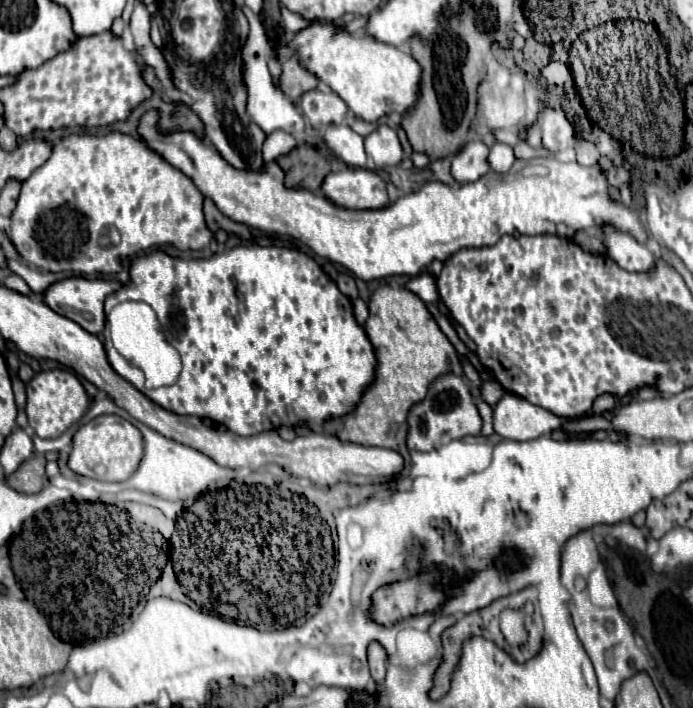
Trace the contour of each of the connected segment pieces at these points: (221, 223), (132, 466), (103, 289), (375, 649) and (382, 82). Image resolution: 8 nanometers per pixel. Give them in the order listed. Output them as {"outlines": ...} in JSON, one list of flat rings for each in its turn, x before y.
{"outlines":[[[205,198,205,220,207,220,207,226,209,226,211,232,217,232,217,228,219,228,219,230,235,232,235,234,239,234,239,236,243,236,243,238,249,238,249,230,247,230,245,226,233,222,231,218,223,216,223,214,217,210,217,206,213,204,211,198]],[[103,414,93,418,89,424,83,424,73,434,71,454,67,460,67,466,79,474,93,480,103,482,123,482,127,480,139,466,143,456,143,440,141,432,121,416]],[[65,278,65,280,59,280,59,282,51,284,43,292,43,300,57,314,61,314,65,318,71,318,73,322,77,322,81,328,85,328,87,332,91,332,95,336,101,336,101,332,103,332,103,320,105,320,103,302,105,302,107,294,115,292,119,286,121,286,119,282,99,280,99,278,95,278,95,280,87,280,87,278]],[[371,642,367,658,369,658,369,668,371,668,371,678,377,684,381,684,383,678,385,678,385,670,387,670,387,652,385,652,385,648,379,642]],[[311,20,305,28,295,32,293,40,289,42,289,48,295,50,305,70,315,74,319,82,323,82,333,92,337,92,345,100,345,104,353,110,353,114,365,122,377,122,383,114,391,114,391,112,397,114,409,112,417,102,419,72,421,72,419,64,405,50,397,46,389,46,385,42,377,42,377,38,369,38,369,34,353,36,335,20]]]}

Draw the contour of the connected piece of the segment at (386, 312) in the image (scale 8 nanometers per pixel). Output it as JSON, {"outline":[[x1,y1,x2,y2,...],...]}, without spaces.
{"outline":[[381,286,373,292,371,300,369,300,369,318,365,322,365,334,371,342,375,358,377,358,377,366,375,366,375,380,373,384,369,384,369,388,363,392,359,404,353,408,353,412,341,416,341,418,333,418,327,420,323,424,323,432,325,434,337,434,337,438,341,442,353,442,353,444,361,444,361,446,381,446,381,448,391,448,397,450,405,460,407,460,407,446,399,446,397,438,389,438,389,426,391,422,397,422,401,426,401,440,405,442,405,416,409,412,409,408,415,402,421,402,427,394,427,386,441,374,451,372,455,368,457,376,463,376,461,372,461,362,459,362,459,354,453,348,453,344,447,340,447,336,441,332,441,328,437,326,435,318,429,314,429,310,425,308,425,302,415,296,413,292,405,290,405,288,391,288,391,286]]}

